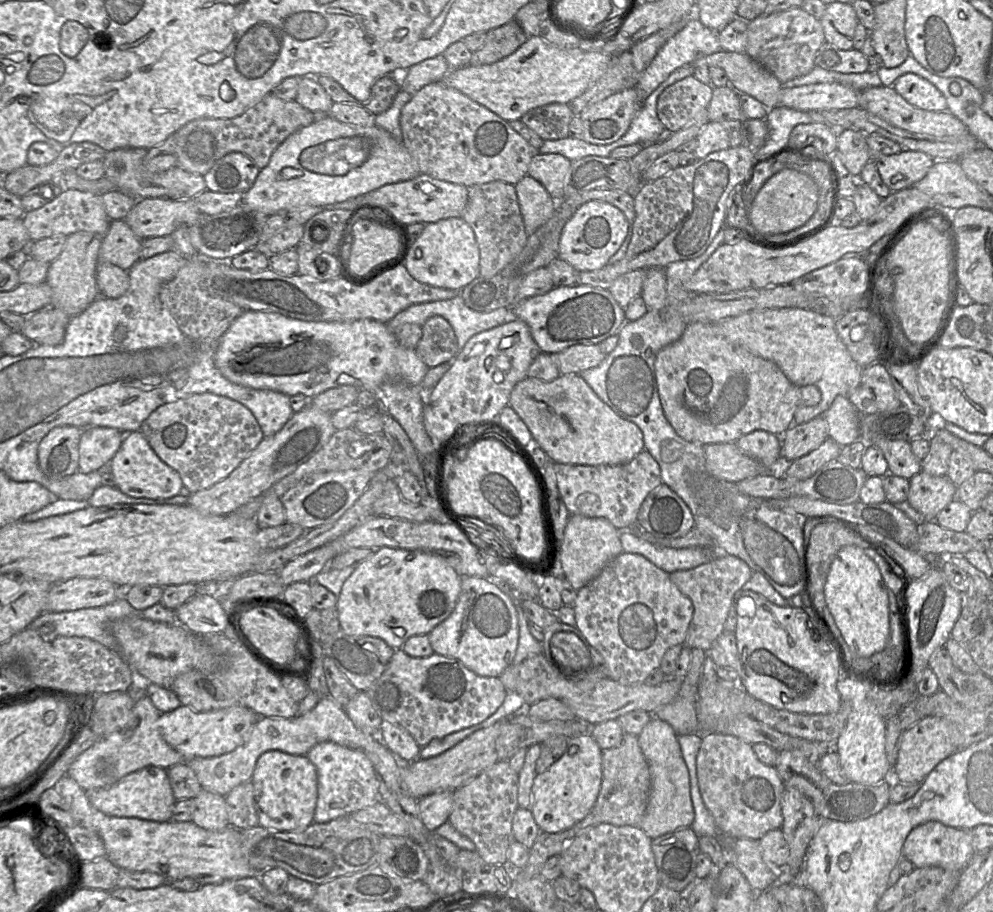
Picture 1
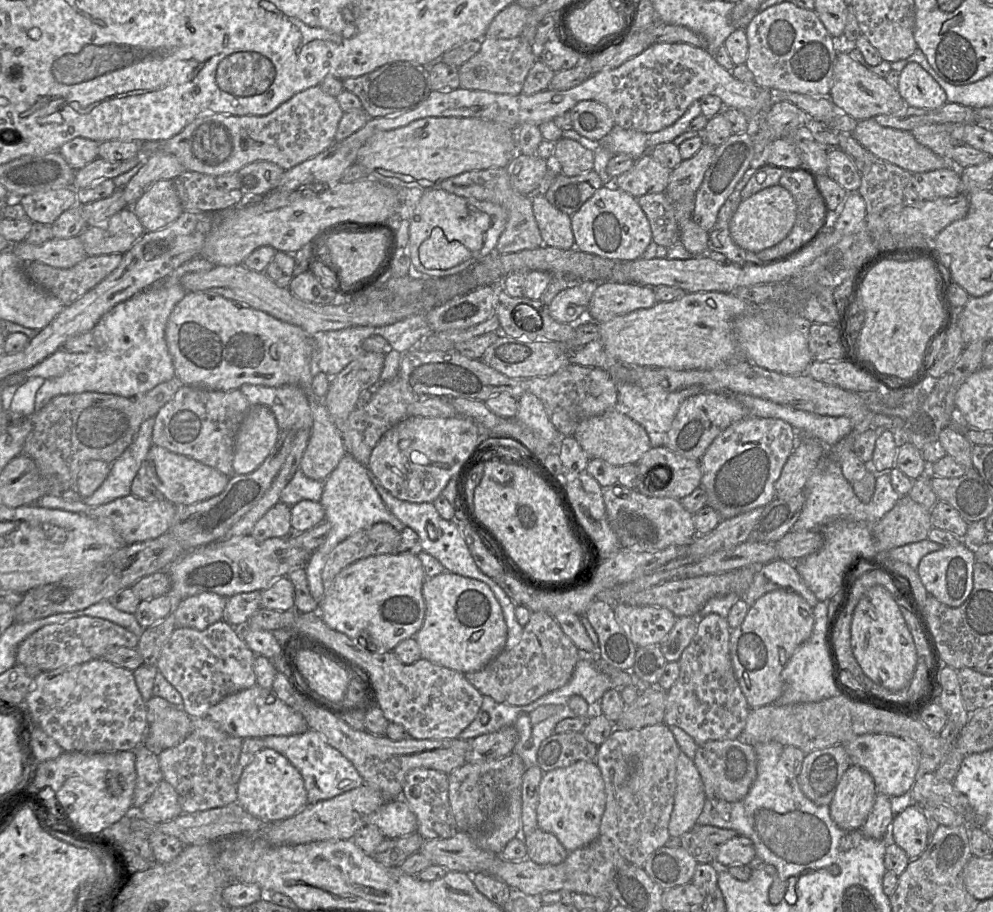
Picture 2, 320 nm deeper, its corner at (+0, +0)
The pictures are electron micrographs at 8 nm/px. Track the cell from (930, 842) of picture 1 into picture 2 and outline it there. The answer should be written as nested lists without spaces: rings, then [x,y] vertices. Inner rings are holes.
[[[922,806],[907,807],[891,823],[891,841],[911,859],[918,858],[929,843],[927,816]]]

